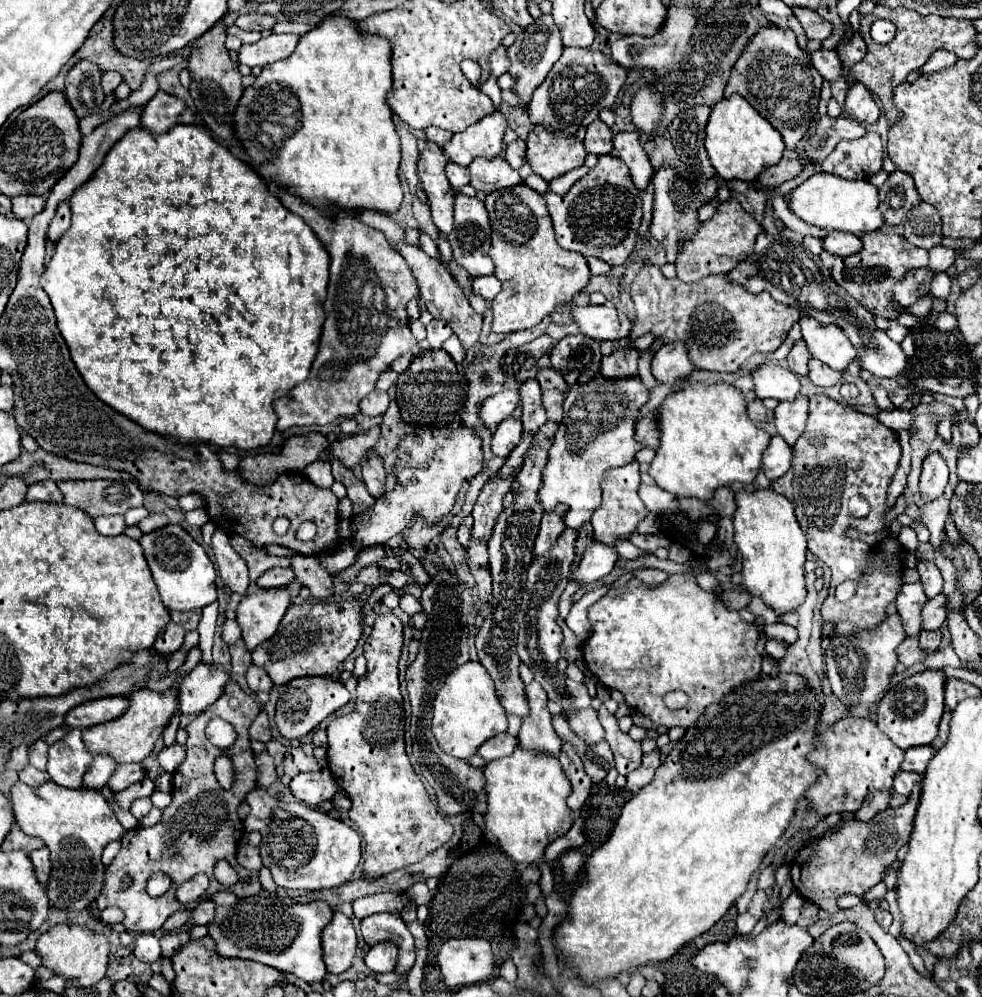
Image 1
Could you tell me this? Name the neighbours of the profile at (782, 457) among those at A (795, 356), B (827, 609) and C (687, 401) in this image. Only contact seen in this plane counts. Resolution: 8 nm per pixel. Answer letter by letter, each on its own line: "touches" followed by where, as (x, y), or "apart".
A: apart
B: touches (789, 467)
C: touches (763, 451)

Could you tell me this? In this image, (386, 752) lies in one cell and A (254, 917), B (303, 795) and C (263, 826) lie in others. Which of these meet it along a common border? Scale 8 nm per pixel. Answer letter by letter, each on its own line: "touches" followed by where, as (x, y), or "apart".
A: apart
B: touches (333, 776)
C: touches (361, 838)

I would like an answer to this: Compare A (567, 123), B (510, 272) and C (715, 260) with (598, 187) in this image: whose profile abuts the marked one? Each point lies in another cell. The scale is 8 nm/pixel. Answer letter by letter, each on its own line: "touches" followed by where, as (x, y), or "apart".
A: apart
B: touches (554, 231)
C: apart

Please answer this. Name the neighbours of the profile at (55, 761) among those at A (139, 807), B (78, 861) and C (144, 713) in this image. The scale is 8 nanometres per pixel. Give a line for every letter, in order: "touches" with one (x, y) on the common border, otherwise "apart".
A: apart
B: touches (64, 786)
C: touches (85, 743)

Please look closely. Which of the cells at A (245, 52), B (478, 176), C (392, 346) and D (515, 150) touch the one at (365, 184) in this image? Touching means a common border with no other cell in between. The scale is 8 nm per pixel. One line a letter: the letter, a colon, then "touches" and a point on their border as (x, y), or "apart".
A: touches (286, 56)
B: apart
C: touches (299, 196)
D: apart

